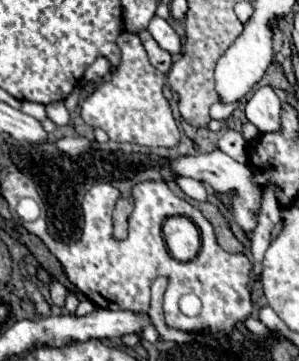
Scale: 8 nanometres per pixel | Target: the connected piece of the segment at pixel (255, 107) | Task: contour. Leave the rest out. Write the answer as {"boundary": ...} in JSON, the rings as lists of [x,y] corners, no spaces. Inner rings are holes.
{"boundary":[[[268,86],[258,88],[252,98],[246,102],[246,118],[264,134],[272,134],[280,130],[282,102],[276,92]]]}

